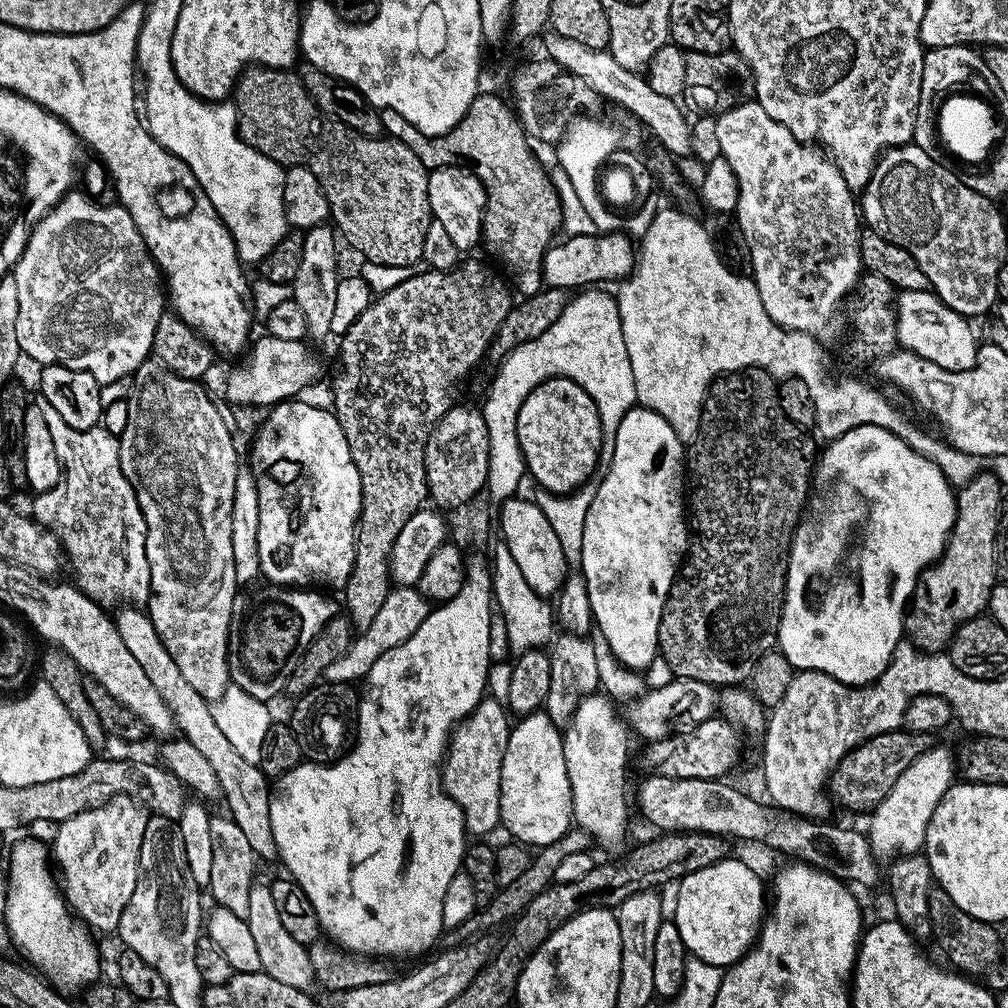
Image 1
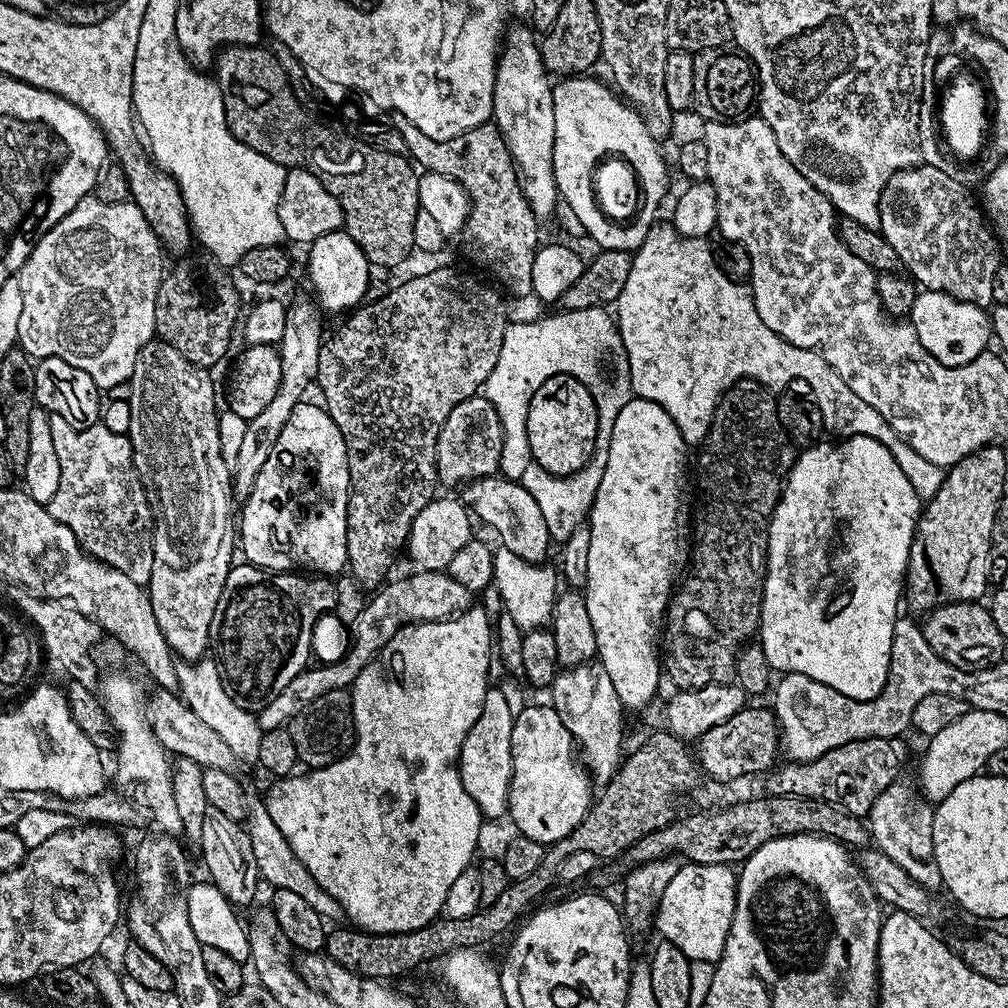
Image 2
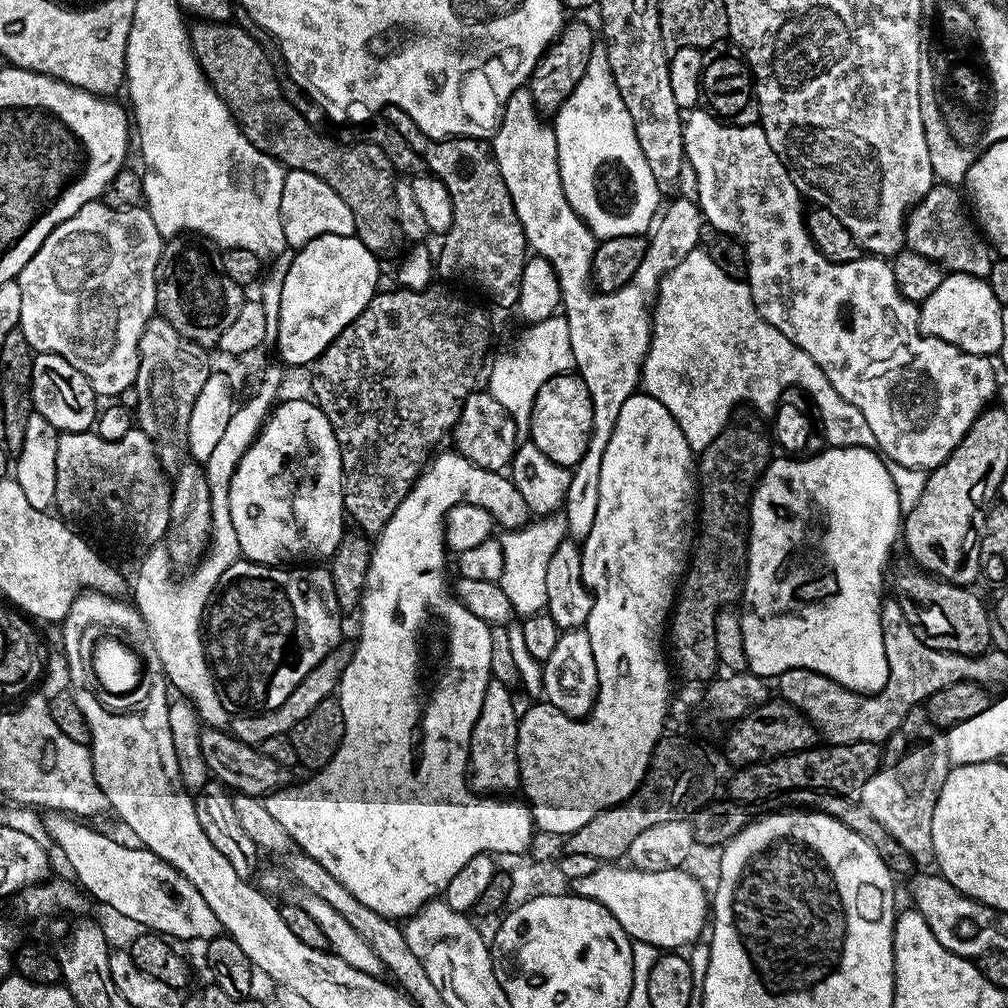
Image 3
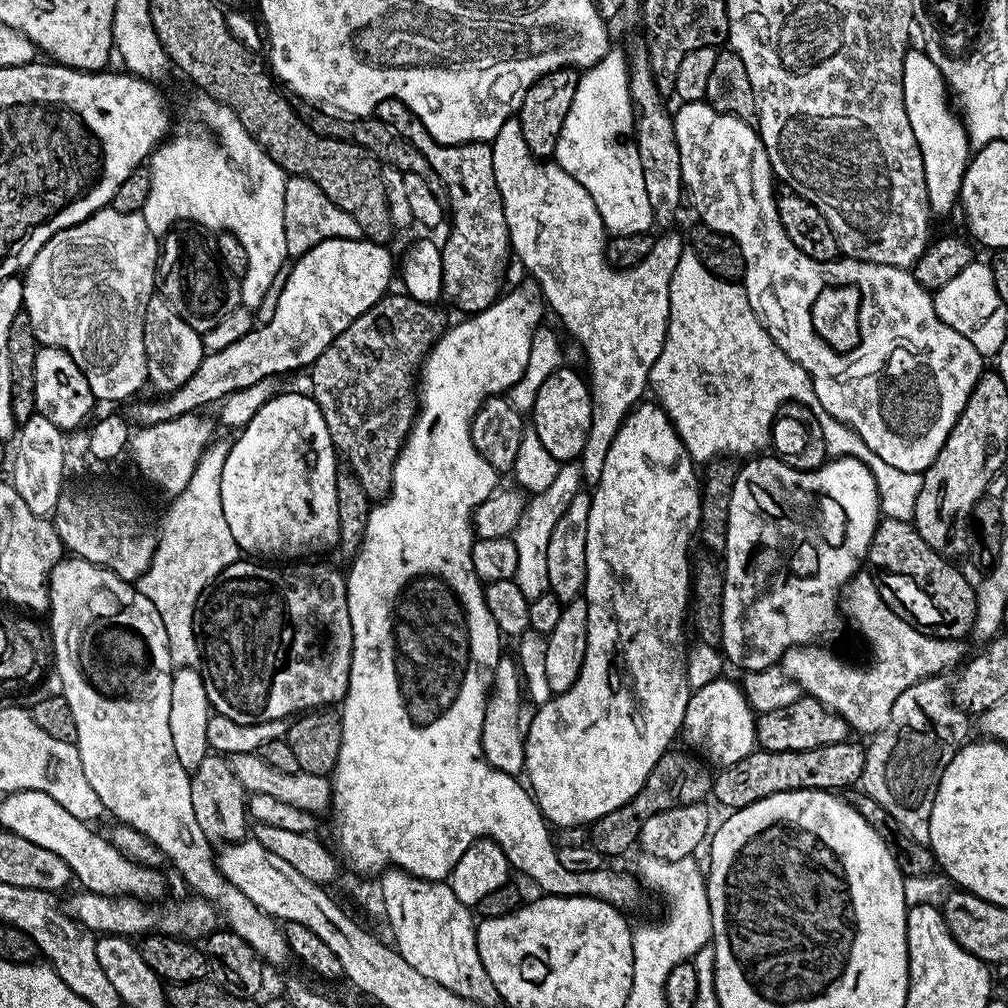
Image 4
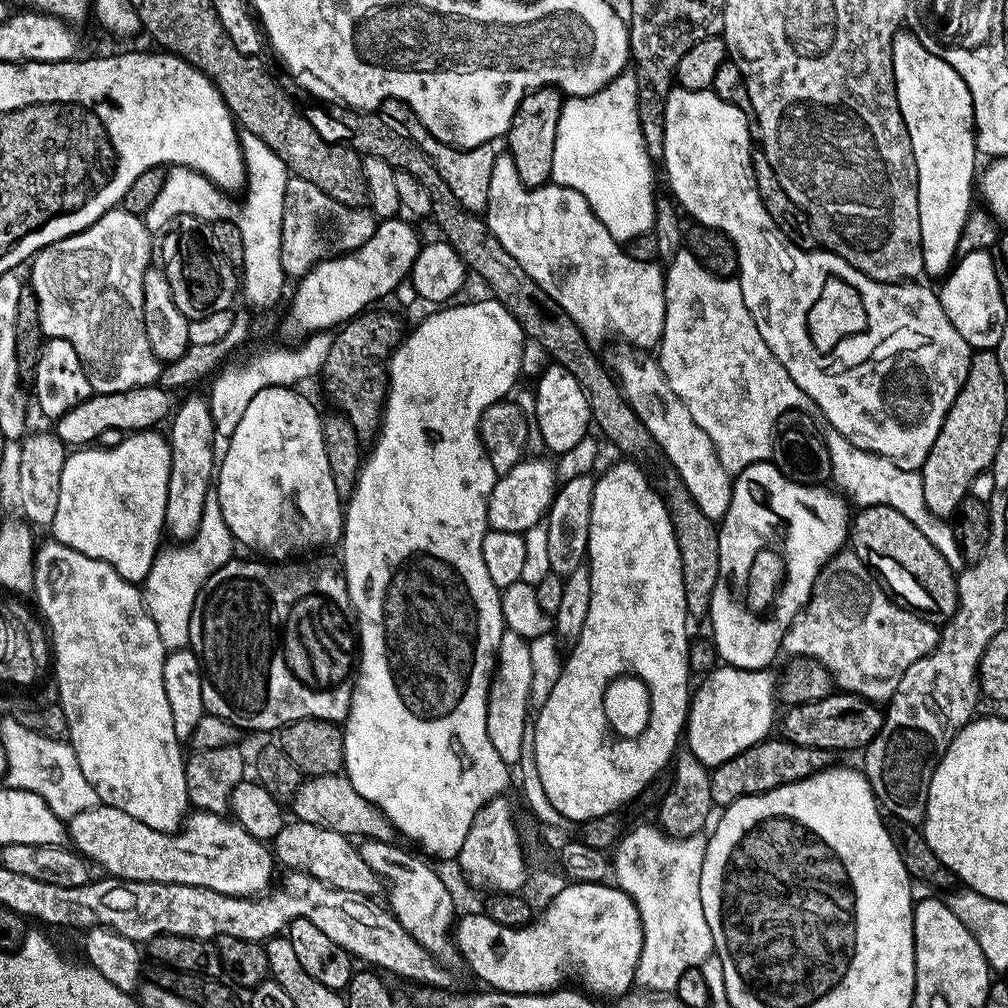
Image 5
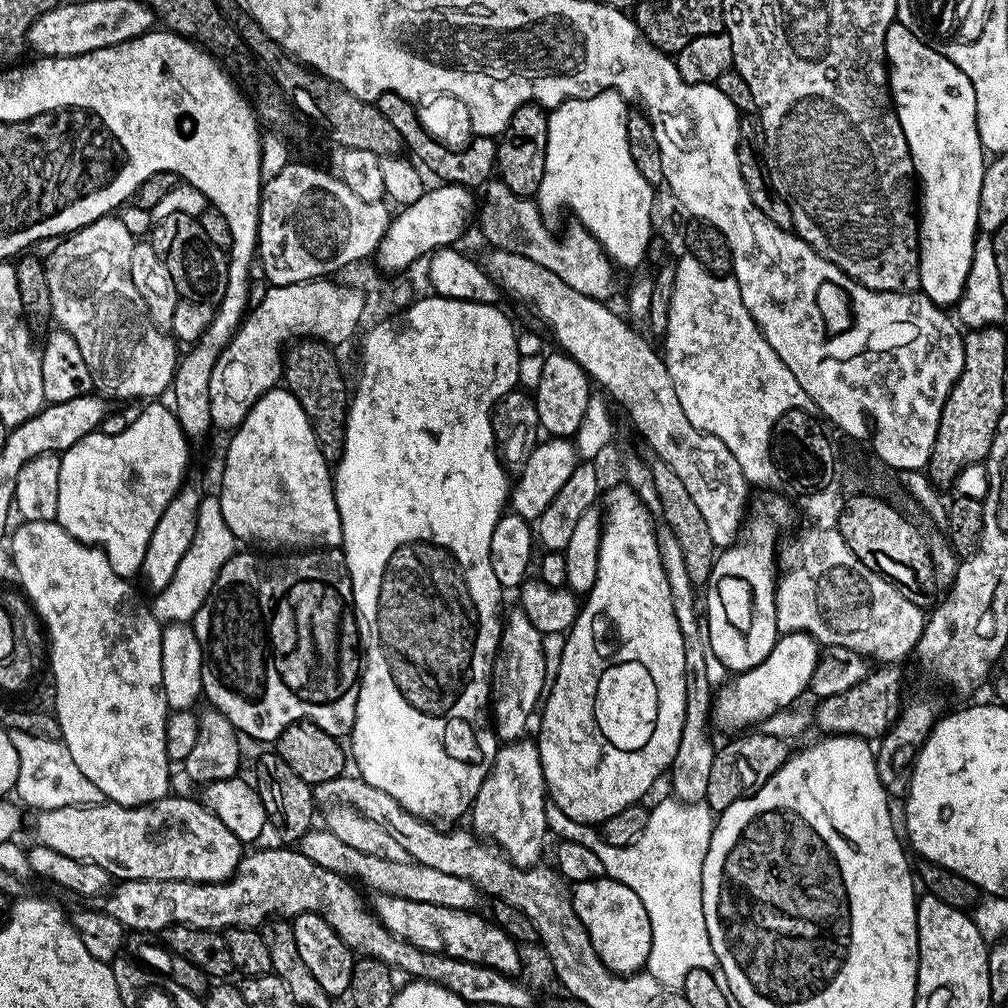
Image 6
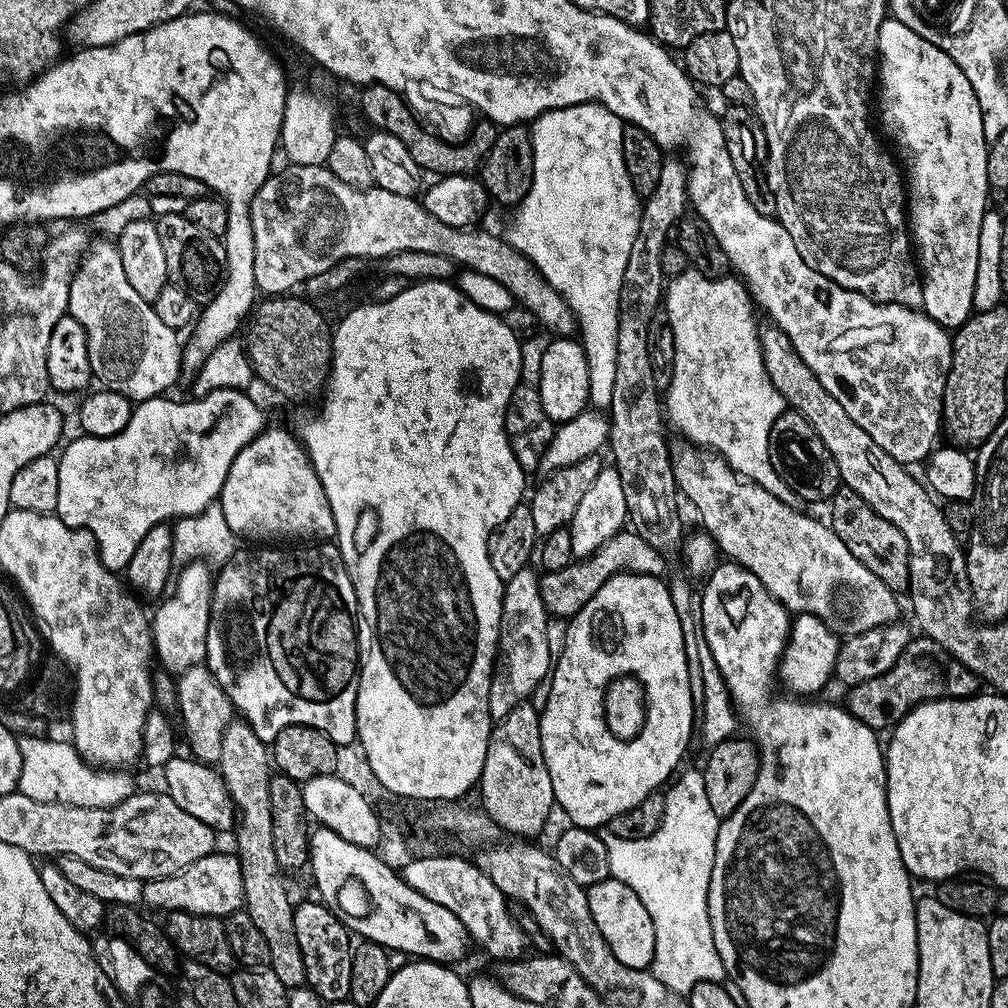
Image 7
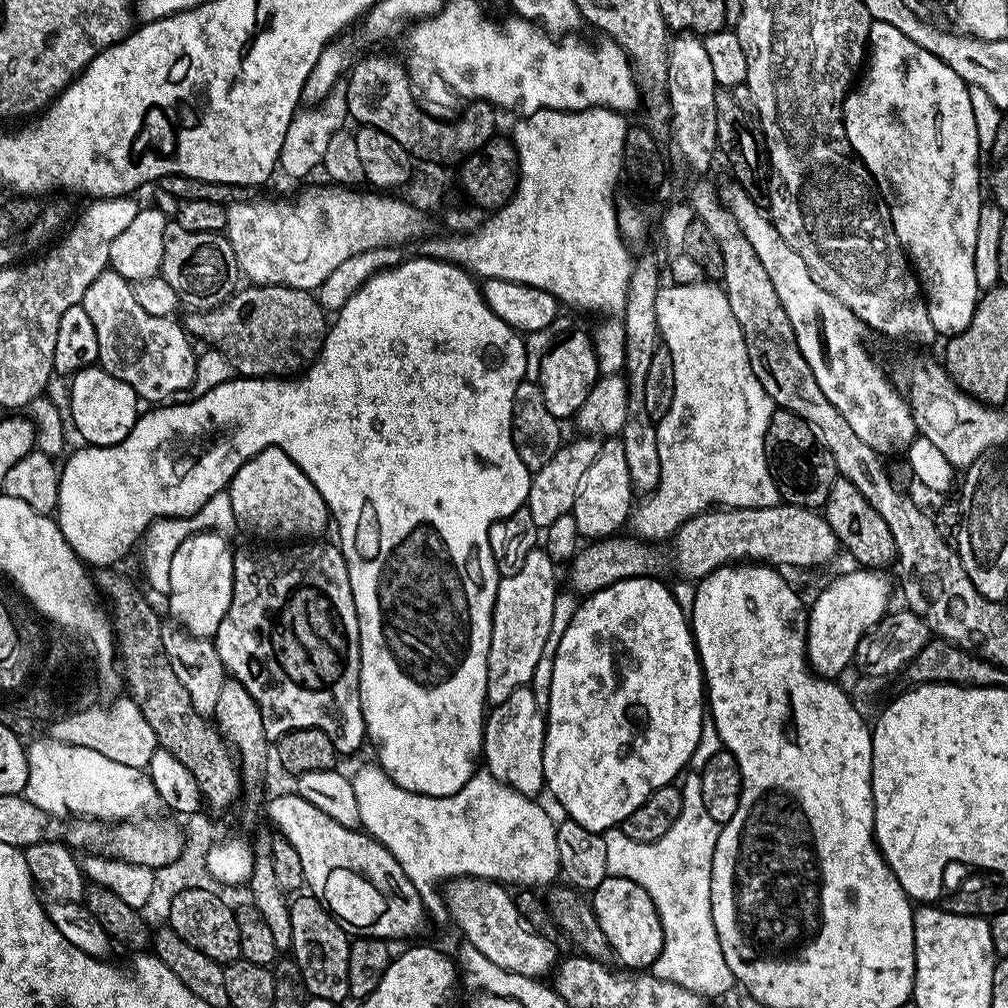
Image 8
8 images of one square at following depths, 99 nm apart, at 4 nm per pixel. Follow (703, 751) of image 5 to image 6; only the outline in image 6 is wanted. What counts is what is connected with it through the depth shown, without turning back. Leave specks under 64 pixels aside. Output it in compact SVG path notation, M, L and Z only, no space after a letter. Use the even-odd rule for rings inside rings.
M808 630L783 633L765 660L758 662L758 666L739 673L731 683L715 693L711 727L717 733L740 734L759 725L780 709L790 708L800 695L809 691L821 655L821 645L816 645L815 638Z

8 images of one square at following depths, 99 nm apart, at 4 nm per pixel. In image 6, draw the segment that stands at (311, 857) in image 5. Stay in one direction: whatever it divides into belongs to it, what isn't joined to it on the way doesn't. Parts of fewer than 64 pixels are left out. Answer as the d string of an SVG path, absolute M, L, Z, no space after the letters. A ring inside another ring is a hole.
M316 826L304 833L298 841L298 850L310 858L310 862L318 862L326 870L336 872L345 878L353 881L361 880L368 888L373 888L373 893L384 896L397 896L414 902L430 902L434 906L446 906L458 910L472 910L476 903L482 900L482 893L476 885L471 884L466 878L460 878L458 874L442 874L442 870L430 870L430 866L422 866L415 862L386 862L386 858L374 858L374 854L362 854L362 850L354 850L354 846L346 846L342 838L338 838L327 827Z

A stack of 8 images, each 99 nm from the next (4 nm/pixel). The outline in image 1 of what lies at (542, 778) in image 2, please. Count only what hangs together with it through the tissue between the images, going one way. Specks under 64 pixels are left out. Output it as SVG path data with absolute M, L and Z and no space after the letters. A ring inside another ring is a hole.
M537 710L519 717L508 733L506 754L502 754L502 782L500 783L500 823L513 841L539 850L558 842L573 827L572 791L564 761L564 737L547 712Z

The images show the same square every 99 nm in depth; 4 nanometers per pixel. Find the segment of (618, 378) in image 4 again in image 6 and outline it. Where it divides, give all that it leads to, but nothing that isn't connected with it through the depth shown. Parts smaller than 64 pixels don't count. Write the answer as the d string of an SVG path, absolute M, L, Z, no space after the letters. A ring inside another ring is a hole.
M499 178L493 179L483 192L484 200L482 196L482 203L478 208L478 224L480 220L480 228L493 249L504 249L524 255L544 266L546 270L558 274L562 282L581 291L582 294L600 301L609 299L614 265L604 253L604 248L587 232L583 224L573 223L573 228L566 229L564 237L559 240L548 233L548 228L544 225L545 217L535 199L516 196L514 190L510 190L510 186L506 186Z

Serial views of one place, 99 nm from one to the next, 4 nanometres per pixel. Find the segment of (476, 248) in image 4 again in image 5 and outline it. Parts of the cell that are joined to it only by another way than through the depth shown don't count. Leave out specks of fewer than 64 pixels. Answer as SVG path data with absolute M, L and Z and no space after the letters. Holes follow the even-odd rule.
M387 99L378 109L379 115L386 118L386 122L394 122L415 142L418 147L430 158L430 162L442 174L442 182L450 186L450 194L458 198L458 202L467 212L483 213L488 207L488 191L490 190L490 174L494 170L494 162L498 155L492 144L479 144L473 148L443 144L436 136L428 133L423 119L417 116L409 104L402 100Z

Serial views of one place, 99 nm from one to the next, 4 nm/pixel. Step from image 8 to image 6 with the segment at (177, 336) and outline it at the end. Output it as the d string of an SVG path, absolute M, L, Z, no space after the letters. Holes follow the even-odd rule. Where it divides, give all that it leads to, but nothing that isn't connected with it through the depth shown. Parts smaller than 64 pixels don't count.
M109 214L85 228L78 229L61 239L60 244L44 260L46 286L50 286L52 320L78 342L82 359L90 370L93 389L105 398L140 400L143 396L160 398L172 387L172 376L178 363L178 344L171 335L156 327L142 302L142 294L130 278L130 252L137 241L132 232L119 220L119 215Z

